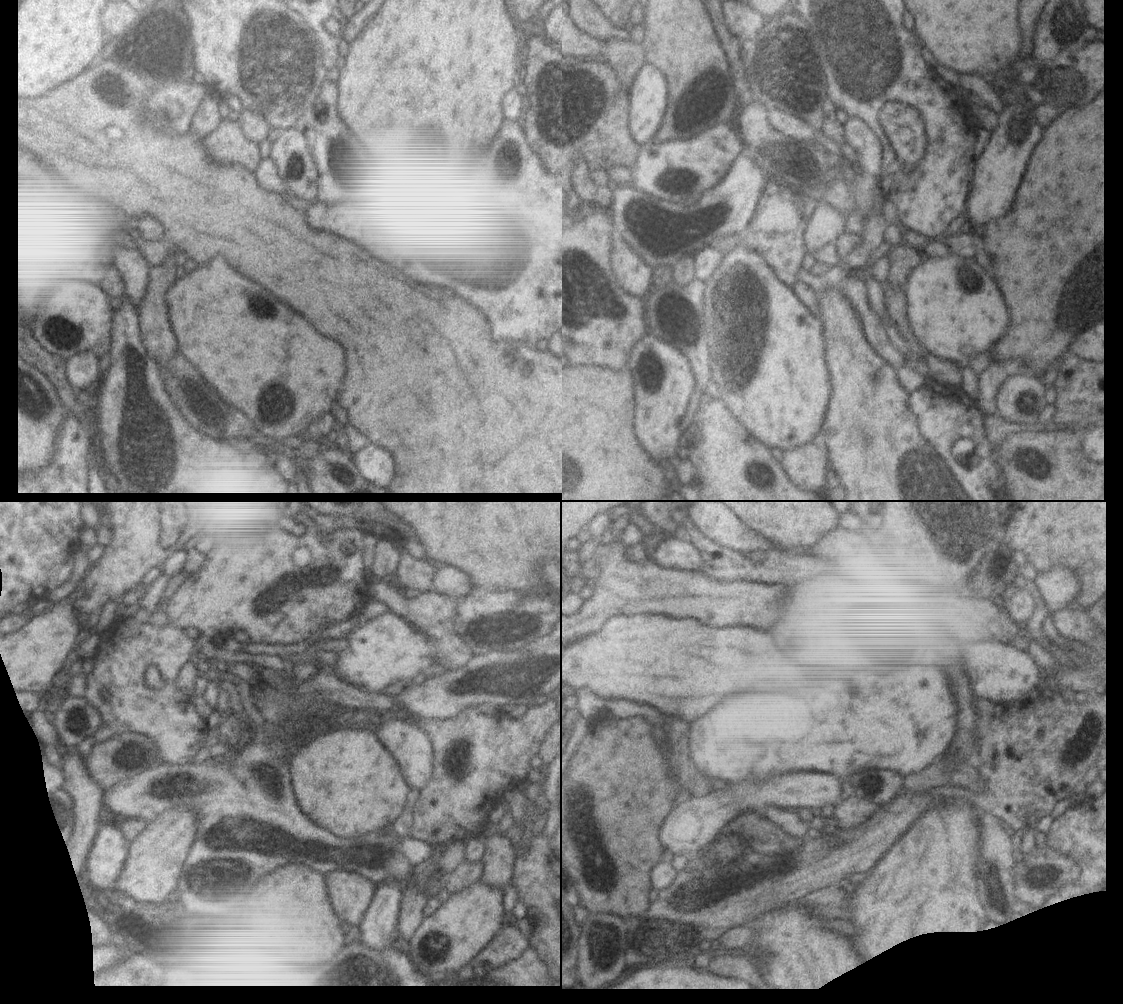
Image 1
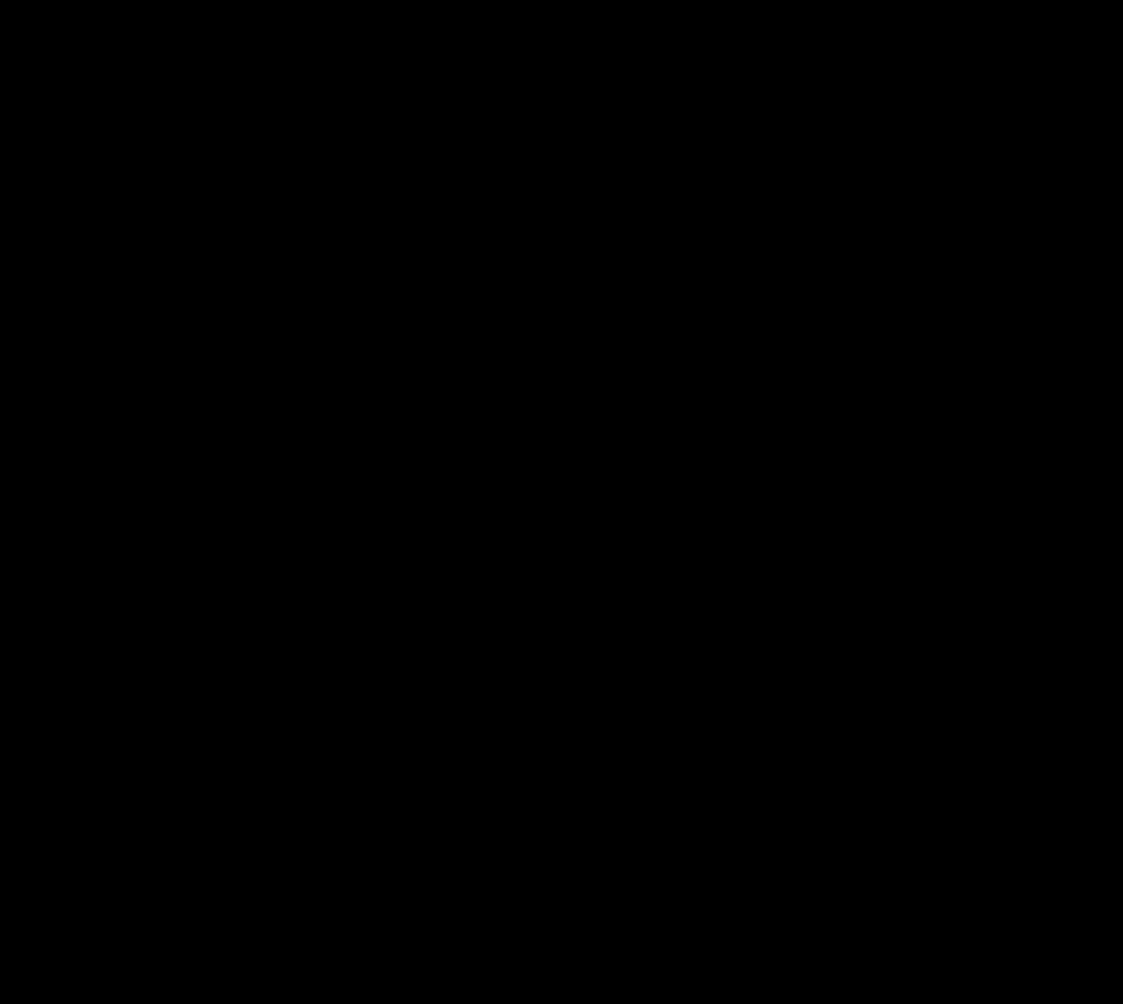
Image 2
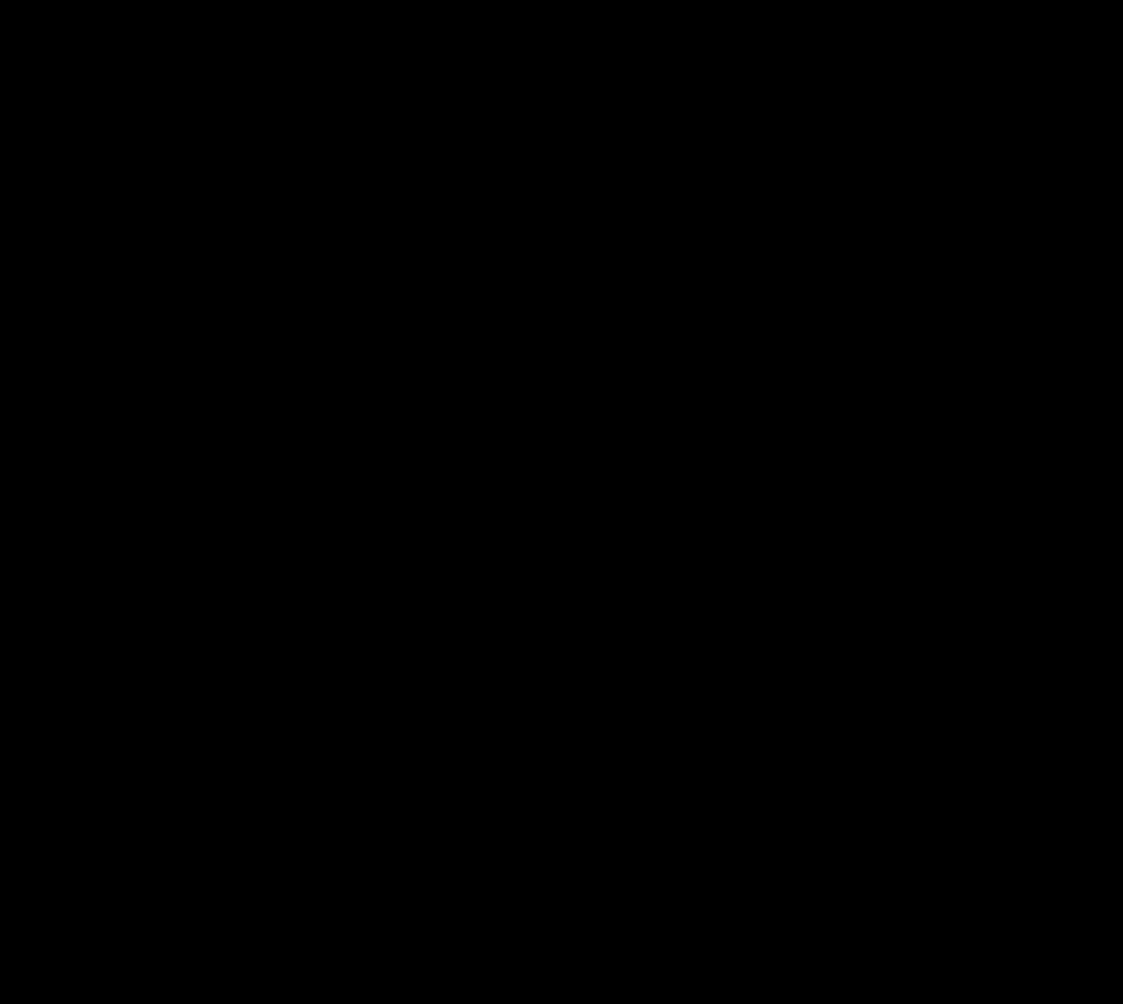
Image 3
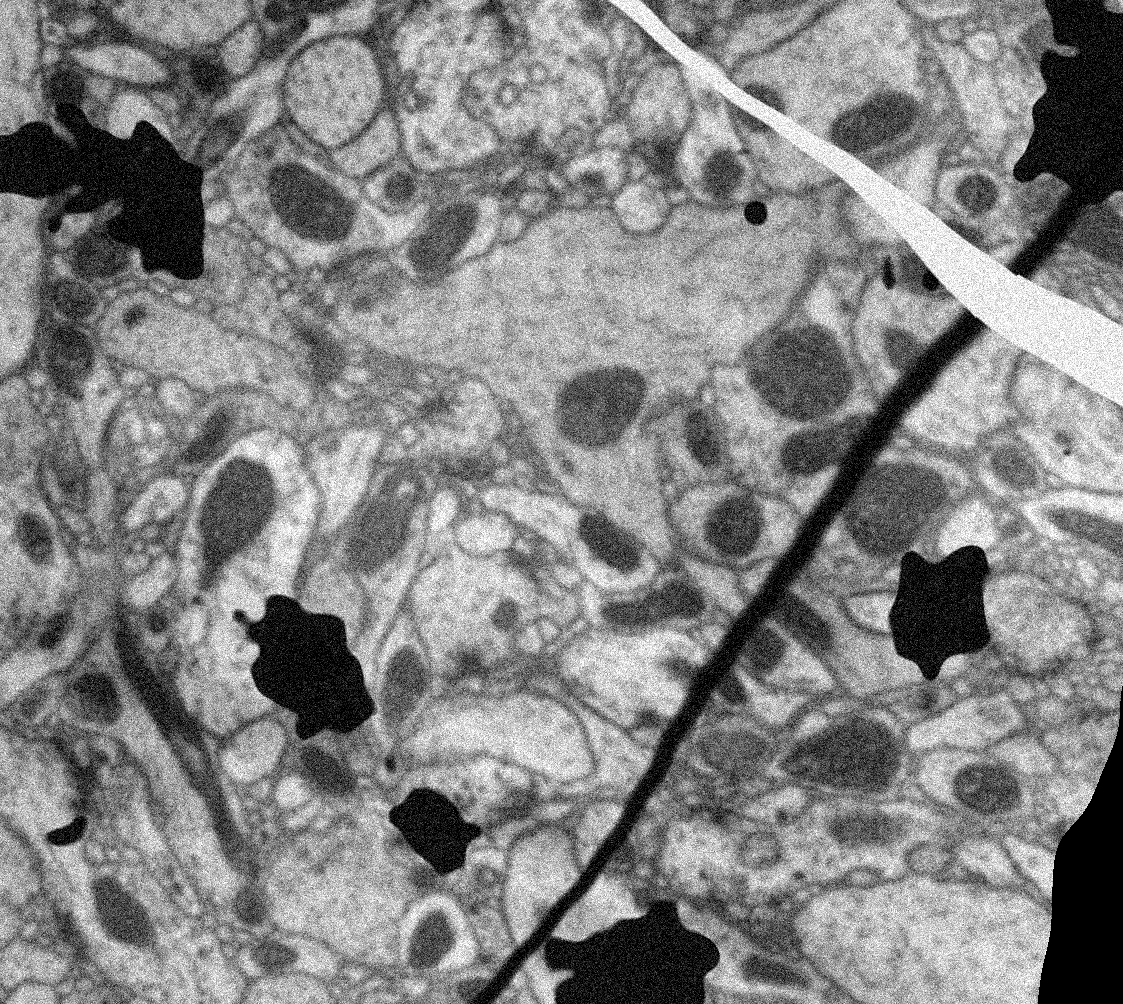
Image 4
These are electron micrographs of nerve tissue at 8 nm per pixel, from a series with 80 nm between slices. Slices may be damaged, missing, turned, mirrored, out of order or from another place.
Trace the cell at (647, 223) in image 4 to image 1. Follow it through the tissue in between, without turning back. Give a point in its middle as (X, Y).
(373, 466)

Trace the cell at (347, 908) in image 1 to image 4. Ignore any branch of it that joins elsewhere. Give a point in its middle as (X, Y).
(239, 51)

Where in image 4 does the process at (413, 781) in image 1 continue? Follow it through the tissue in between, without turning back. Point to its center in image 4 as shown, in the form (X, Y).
(376, 145)

